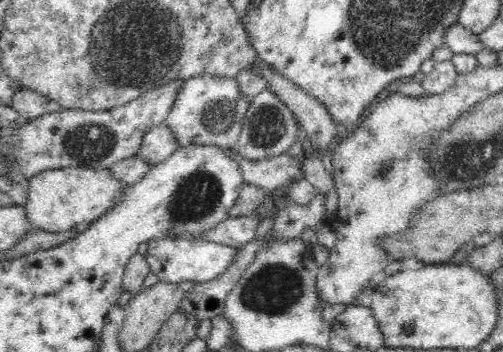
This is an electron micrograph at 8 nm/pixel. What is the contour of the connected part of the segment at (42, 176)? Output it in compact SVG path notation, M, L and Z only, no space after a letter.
M67 167L37 173L29 181L24 204L28 224L31 229L65 232L79 222L92 223L121 198L124 188L107 168Z

